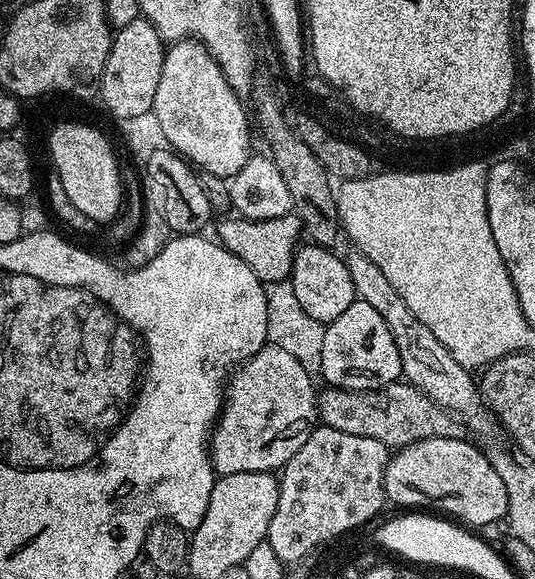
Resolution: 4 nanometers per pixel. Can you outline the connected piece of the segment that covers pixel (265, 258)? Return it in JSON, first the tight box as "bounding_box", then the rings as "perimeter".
{"bounding_box":[216,212,303,284],"perimeter":[[[293,212],[283,216],[275,216],[271,220],[251,220],[240,216],[225,216],[217,226],[216,241],[229,250],[263,284],[271,281],[283,281],[293,273],[293,257],[303,238],[301,219]]]}

